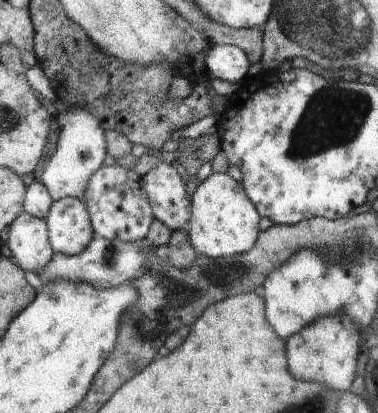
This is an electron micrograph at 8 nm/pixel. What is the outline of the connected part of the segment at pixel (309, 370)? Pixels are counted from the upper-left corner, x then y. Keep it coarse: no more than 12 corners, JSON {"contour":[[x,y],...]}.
{"contour":[[338,312],[286,339],[302,381],[348,392],[358,325]]}

